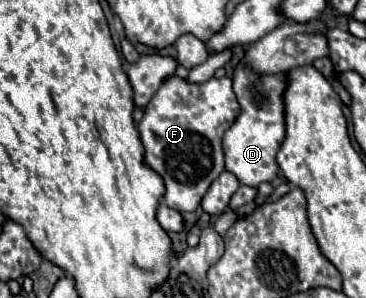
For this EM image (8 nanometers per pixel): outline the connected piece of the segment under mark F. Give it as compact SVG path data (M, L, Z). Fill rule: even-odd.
M178 76L168 78L152 96L144 110L144 118L138 124L140 140L144 146L144 164L158 172L164 180L164 202L178 212L194 212L200 206L202 196L210 184L224 172L222 136L238 118L240 106L232 90L230 78L210 78L204 84L190 84Z

